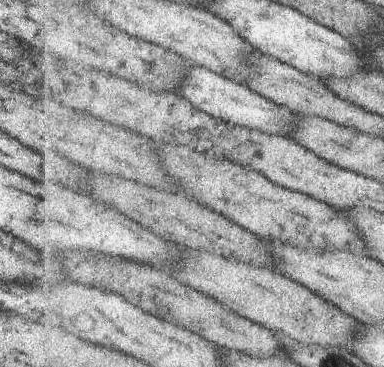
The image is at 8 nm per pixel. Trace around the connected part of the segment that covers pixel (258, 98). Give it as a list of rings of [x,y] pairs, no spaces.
[[[192,64],[192,66],[193,68],[187,70],[187,78],[183,86],[177,90],[179,96],[185,96],[191,104],[195,104],[197,108],[205,112],[211,112],[211,116],[221,118],[222,121],[239,124],[240,127],[258,129],[269,135],[293,135],[294,123],[299,120],[299,114],[290,113],[289,110],[278,106],[274,101],[263,98],[261,94],[253,92],[243,82],[226,78],[198,64]]]

